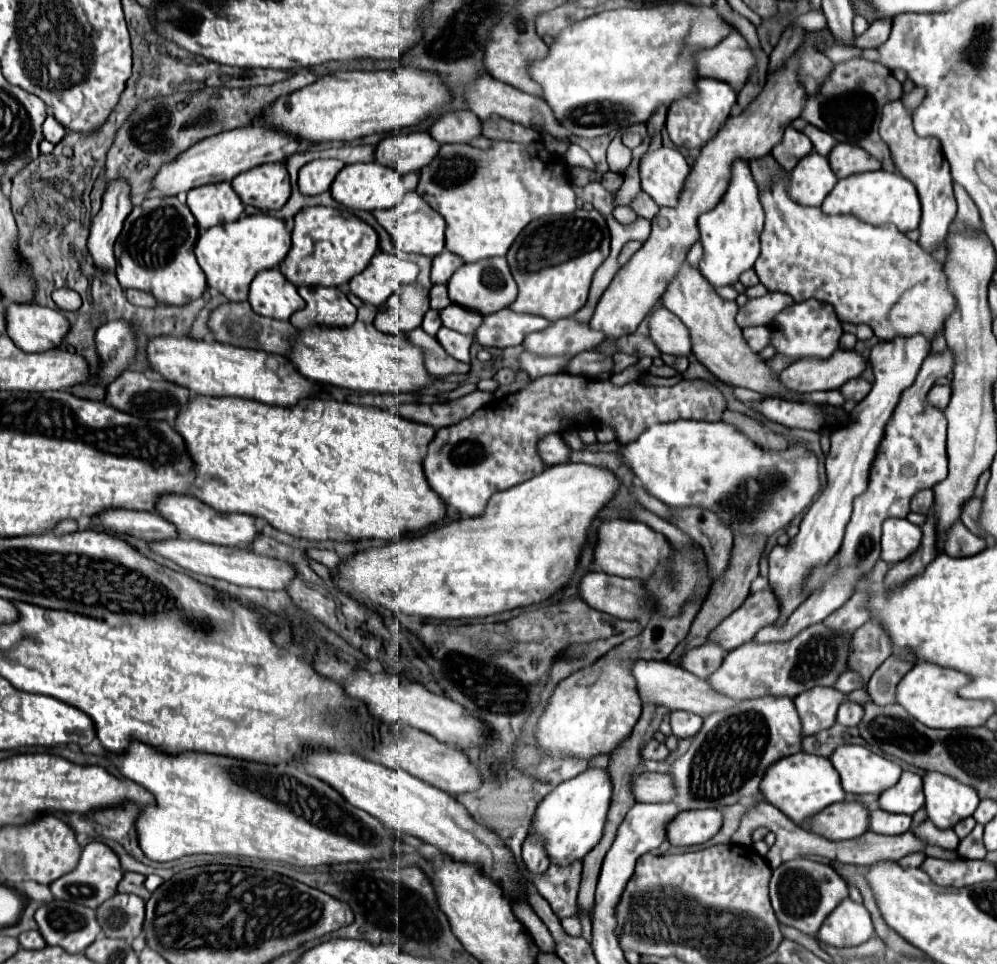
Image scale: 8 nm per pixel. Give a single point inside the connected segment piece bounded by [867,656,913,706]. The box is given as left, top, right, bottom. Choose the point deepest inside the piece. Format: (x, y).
(881, 688)

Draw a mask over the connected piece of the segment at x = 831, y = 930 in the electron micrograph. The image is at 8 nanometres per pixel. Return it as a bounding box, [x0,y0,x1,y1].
[817,898,875,948]

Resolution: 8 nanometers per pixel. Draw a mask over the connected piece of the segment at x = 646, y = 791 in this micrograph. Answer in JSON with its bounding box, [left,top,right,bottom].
[631,772,673,802]

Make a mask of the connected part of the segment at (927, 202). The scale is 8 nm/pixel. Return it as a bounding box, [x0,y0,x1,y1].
[879,100,957,258]

